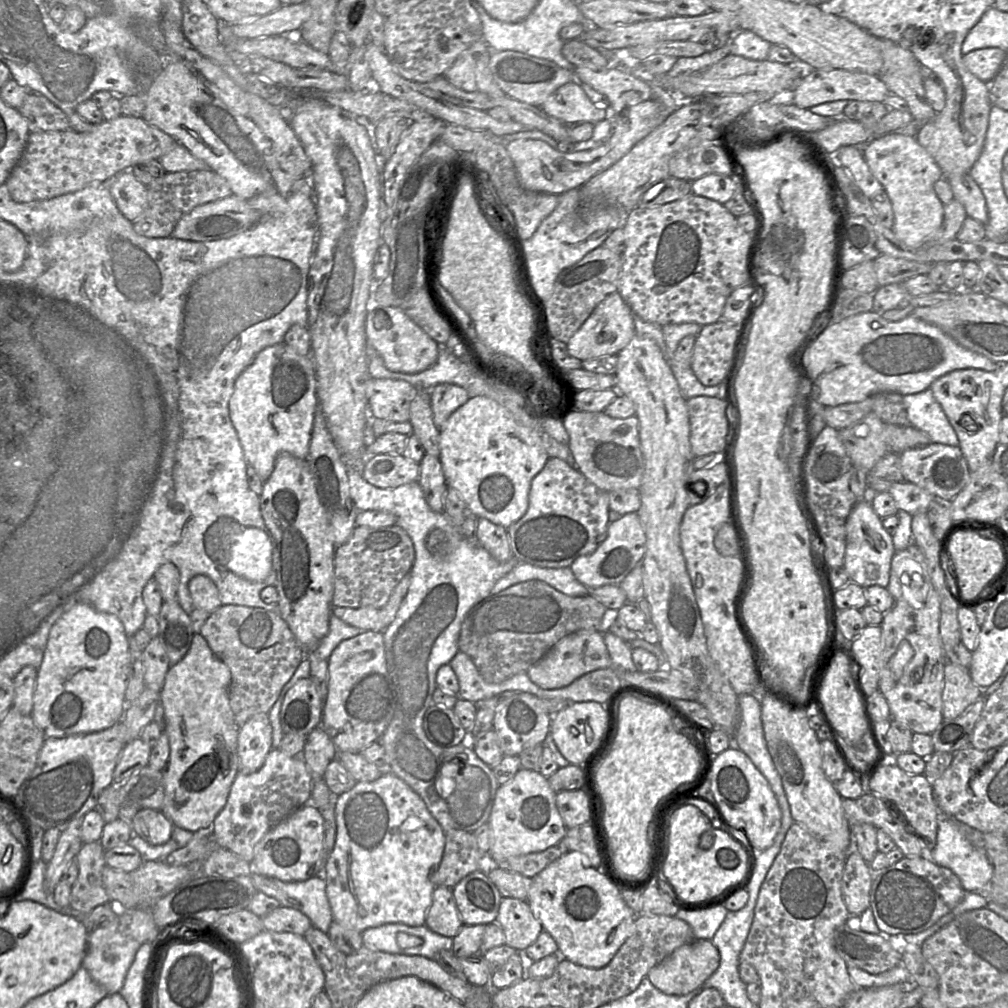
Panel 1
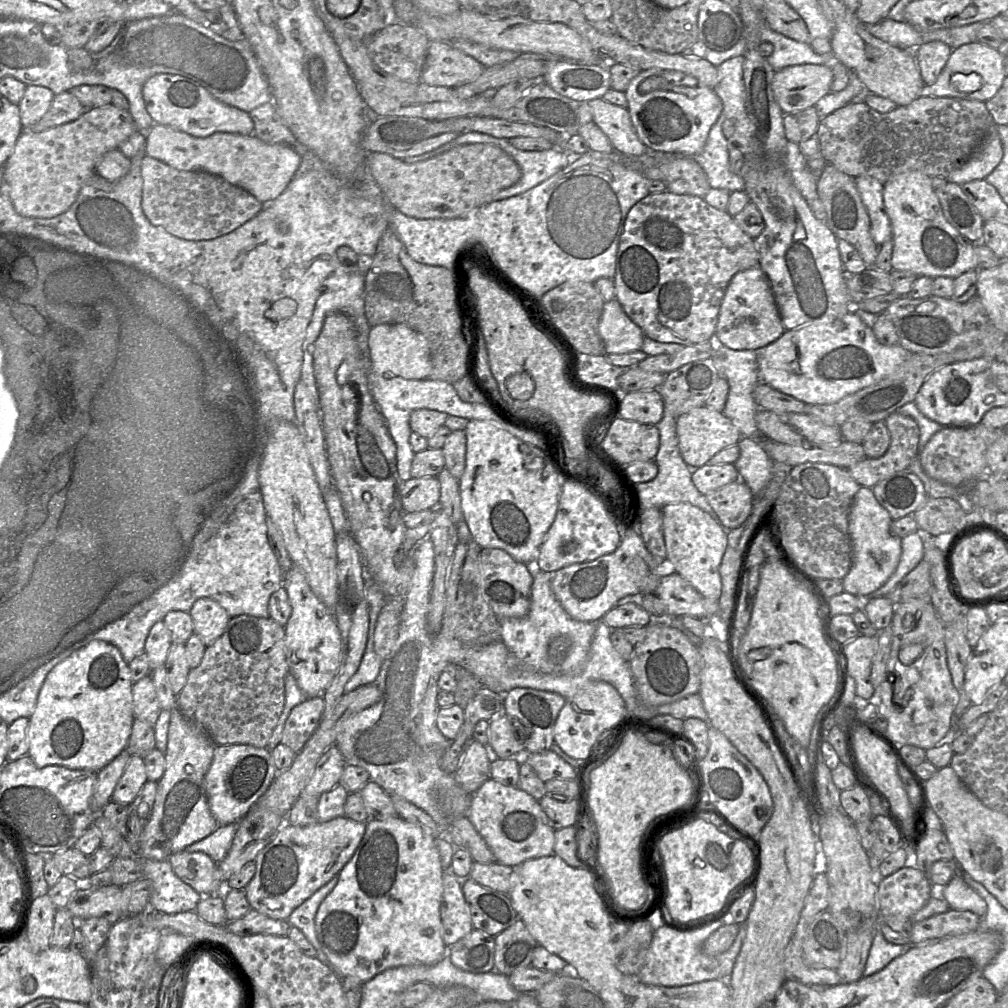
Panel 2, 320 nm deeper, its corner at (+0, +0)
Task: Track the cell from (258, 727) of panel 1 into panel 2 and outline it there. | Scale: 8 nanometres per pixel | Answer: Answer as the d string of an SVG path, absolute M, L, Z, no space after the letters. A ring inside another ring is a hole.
M227 744L216 746L204 785L208 805L219 825L238 823L267 791L278 774L269 748Z

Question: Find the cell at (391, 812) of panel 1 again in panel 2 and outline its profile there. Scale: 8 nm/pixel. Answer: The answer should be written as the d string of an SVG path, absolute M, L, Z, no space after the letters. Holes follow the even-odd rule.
M399 816L380 820L370 818L366 831L353 857L339 872L339 880L334 889L320 904L316 917L315 928L318 941L323 953L333 965L333 971L344 977L357 977L365 983L377 974L399 966L412 966L416 964L434 965L447 955L448 947L442 938L442 922L440 906L443 893L443 875L445 871L441 865L440 854L435 843L435 838L426 833L420 826L404 820Z

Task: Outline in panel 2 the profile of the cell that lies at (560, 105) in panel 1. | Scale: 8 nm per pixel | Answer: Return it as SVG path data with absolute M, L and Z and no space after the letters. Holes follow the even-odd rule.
M601 98L588 101L595 123L610 140L615 152L628 157L639 157L647 148L638 138L628 109Z

